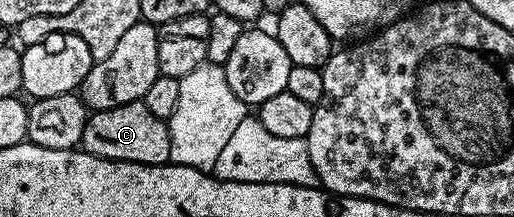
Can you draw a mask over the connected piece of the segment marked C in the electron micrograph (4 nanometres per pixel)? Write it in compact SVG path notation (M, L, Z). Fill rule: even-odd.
M136 100L127 106L92 113L83 126L80 147L86 152L108 160L126 160L136 164L168 164L171 154L171 134L166 121L155 118L144 102Z

